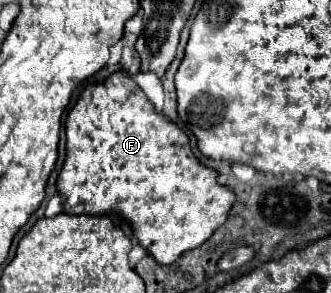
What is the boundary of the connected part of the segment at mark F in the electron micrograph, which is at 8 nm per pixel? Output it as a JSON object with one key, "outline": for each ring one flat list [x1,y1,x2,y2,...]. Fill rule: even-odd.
{"outline":[[128,71,112,73,104,83,88,85,66,117,66,159,58,175,58,193,66,197,64,213,100,215,110,209,132,223,138,243,162,265,200,247,226,223,236,193,218,183,218,171,204,167,192,153,188,135,166,115,158,113]]}

